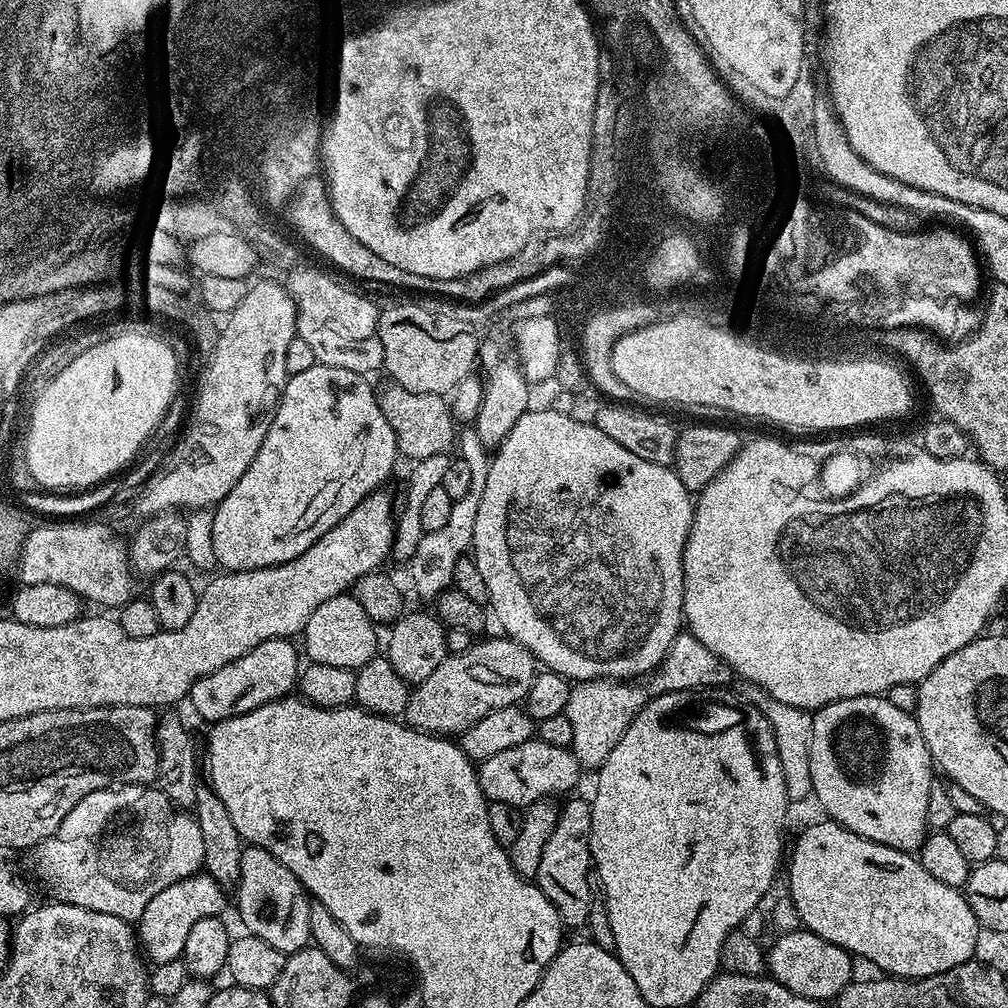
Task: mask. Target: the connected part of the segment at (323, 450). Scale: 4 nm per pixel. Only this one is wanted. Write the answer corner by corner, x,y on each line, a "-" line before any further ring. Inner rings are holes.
316,364
310,370
302,370
302,374
288,377
284,393
280,395
280,404
276,407
276,416
272,420
270,430
266,434
254,462
250,462
246,474
242,474
242,478
238,478
238,482
234,482
234,490
230,490
230,494
226,494
226,498
222,498
220,503
215,505
213,544
216,563
221,569
229,572
245,572
246,570
278,566
298,558
298,554
310,550
310,546
314,546
314,542
318,542
318,538
322,538
322,534
326,534
326,530
338,526
338,522
342,522
342,518
346,518
346,514
350,514
350,510
354,510
354,506
358,506
358,502
365,500
369,494
377,491
381,486
387,485
384,483
387,482
396,460
398,461
396,439
394,430
390,430
390,422
386,422
382,410
378,410
376,388
373,385
368,385
364,380
367,379
361,373
325,364

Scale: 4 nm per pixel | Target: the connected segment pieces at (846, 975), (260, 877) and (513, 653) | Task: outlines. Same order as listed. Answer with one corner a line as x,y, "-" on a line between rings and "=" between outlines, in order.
807,930
799,931
782,933
773,942
772,949
767,949
766,968
771,979
786,986
786,990
790,990
794,995
807,1000
835,1001
836,995
854,979
852,953
826,942
826,938
818,934
=
251,846
244,848
240,863
240,880
237,882
236,908
240,911
240,920
251,935
270,942
274,950
291,954
309,947
310,934
310,897
300,885
300,879
286,870
274,854
=
499,639
479,641
464,652
449,654
430,678
409,691
403,723
432,736
456,738
486,714
519,705
538,674
538,661
516,641

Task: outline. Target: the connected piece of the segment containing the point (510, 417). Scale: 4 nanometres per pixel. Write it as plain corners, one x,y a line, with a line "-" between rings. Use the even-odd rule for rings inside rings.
492,336
483,341
480,346
479,363
484,364
484,397
478,410
474,427
478,438
488,450
499,448
500,444
514,430
518,418
530,408
530,381
524,376
524,369
511,345
506,346
500,336

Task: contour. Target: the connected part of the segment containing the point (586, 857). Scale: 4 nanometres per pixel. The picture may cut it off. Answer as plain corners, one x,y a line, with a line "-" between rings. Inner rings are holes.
587,799
568,800
562,804
554,834
550,834
550,839
546,841
546,847
542,850
542,862
538,862
538,874
534,878
546,898
550,898
550,902
558,910
560,921
569,929
583,929
587,925
594,899
594,884
590,879
594,868
590,850
591,829
592,806

